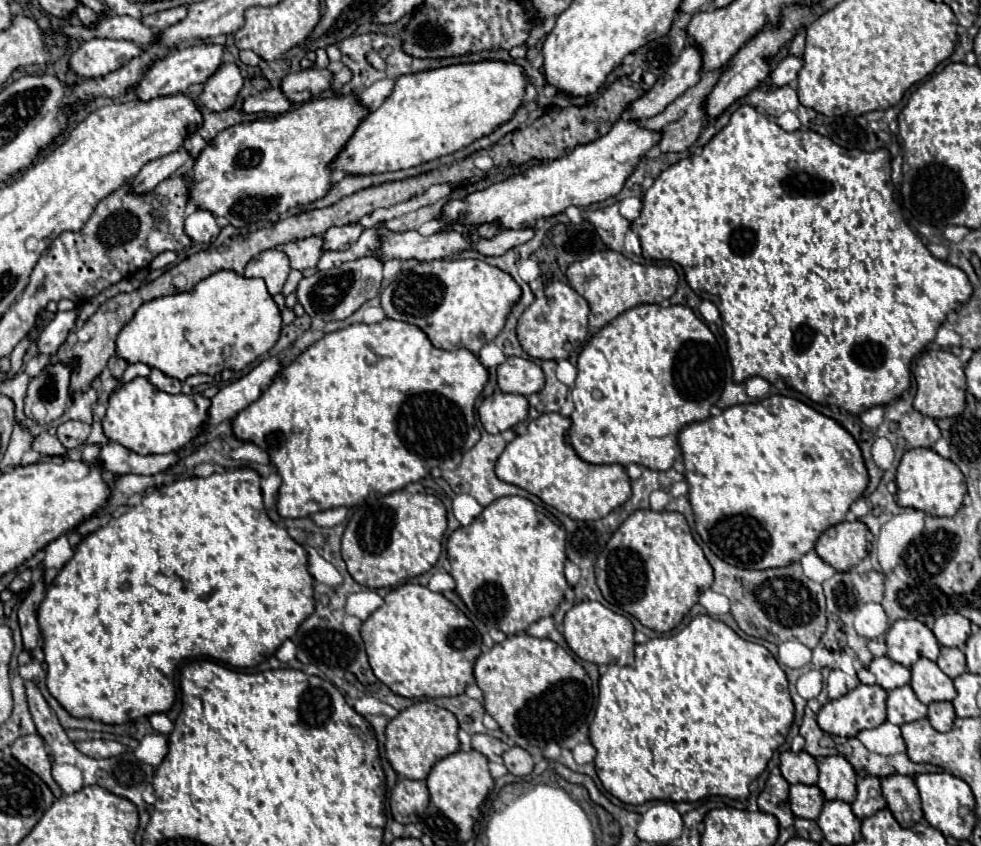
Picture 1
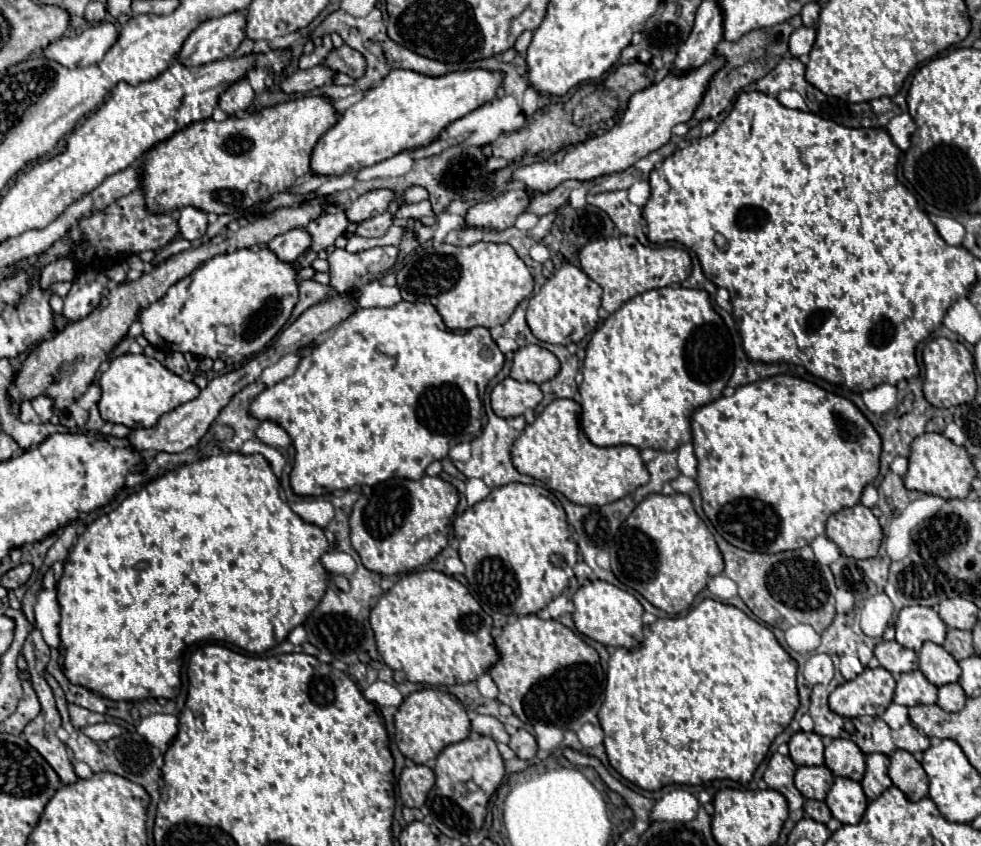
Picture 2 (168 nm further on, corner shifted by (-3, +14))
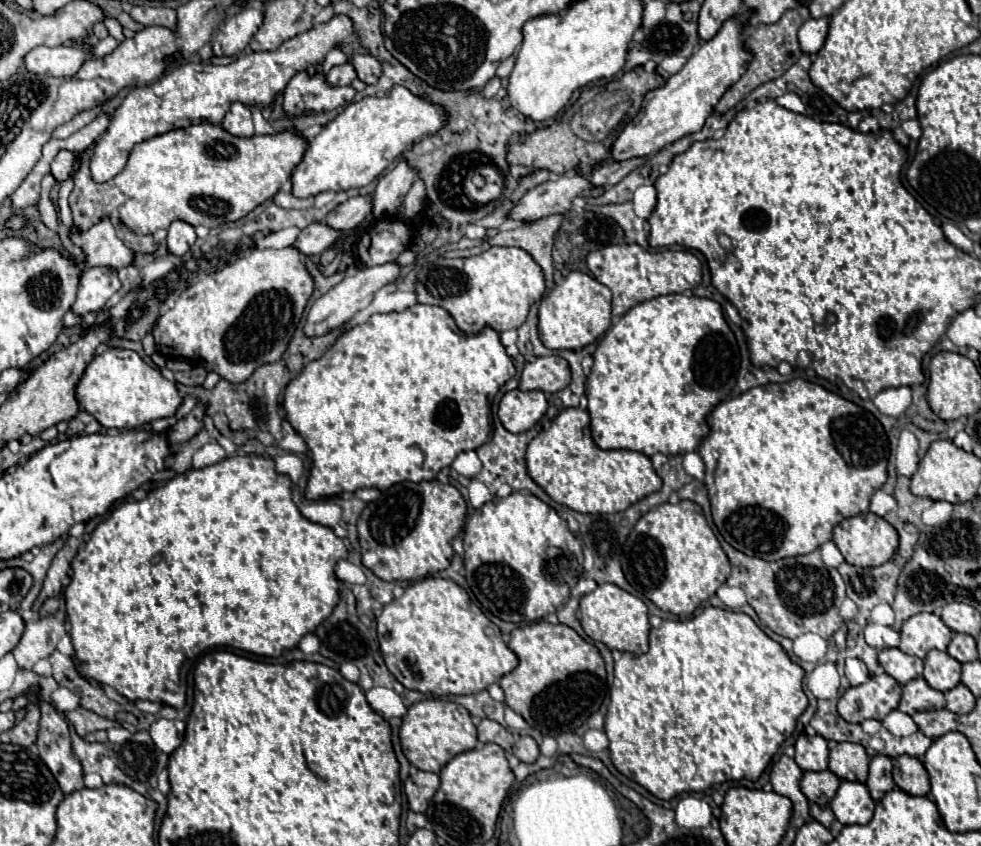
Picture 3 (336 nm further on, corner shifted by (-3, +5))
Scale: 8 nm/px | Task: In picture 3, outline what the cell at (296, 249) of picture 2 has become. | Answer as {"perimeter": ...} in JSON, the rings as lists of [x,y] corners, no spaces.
{"perimeter":[[[314,222],[300,232],[298,240],[292,246],[304,256],[316,256],[332,246],[340,236],[344,236],[344,232],[336,232],[324,222]]]}

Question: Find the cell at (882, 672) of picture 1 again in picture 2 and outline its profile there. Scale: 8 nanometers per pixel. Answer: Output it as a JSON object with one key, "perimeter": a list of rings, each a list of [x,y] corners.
{"perimeter":[[[882,641],[874,649],[876,659],[884,669],[888,669],[892,675],[900,675],[906,671],[918,669],[918,655],[906,647],[902,647],[898,641]]]}

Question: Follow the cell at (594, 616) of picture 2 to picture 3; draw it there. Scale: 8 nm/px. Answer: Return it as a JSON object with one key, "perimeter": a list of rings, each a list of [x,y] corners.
{"perimeter":[[[600,584],[594,592],[580,598],[580,624],[594,642],[602,642],[610,650],[630,654],[644,654],[648,650],[650,624],[646,604],[614,584]]]}

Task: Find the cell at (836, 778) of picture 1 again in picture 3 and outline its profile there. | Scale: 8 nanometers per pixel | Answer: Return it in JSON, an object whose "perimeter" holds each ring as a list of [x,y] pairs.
{"perimeter":[[[836,742],[830,748],[828,770],[834,772],[840,780],[866,782],[868,778],[868,754],[862,744],[852,742]]]}

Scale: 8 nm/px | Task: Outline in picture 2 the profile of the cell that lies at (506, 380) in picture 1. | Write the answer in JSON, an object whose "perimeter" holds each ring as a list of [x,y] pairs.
{"perimeter":[[[528,345],[514,353],[514,365],[510,377],[516,381],[534,381],[540,385],[556,377],[558,371],[560,361],[554,353],[538,345]]]}

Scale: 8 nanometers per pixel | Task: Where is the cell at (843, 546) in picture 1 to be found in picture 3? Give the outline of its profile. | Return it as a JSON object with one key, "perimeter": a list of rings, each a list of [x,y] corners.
{"perimeter":[[[866,512],[866,514],[858,514],[858,516],[842,520],[834,528],[832,542],[838,546],[838,550],[842,552],[846,562],[850,562],[854,566],[880,566],[880,564],[888,562],[892,558],[892,554],[896,552],[898,534],[884,518],[880,518],[872,512]]]}

